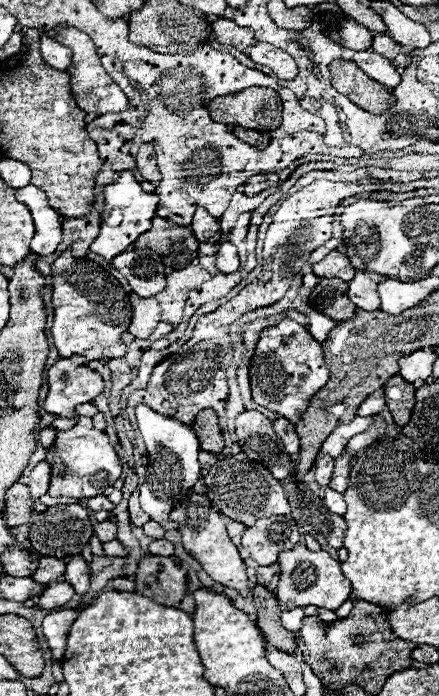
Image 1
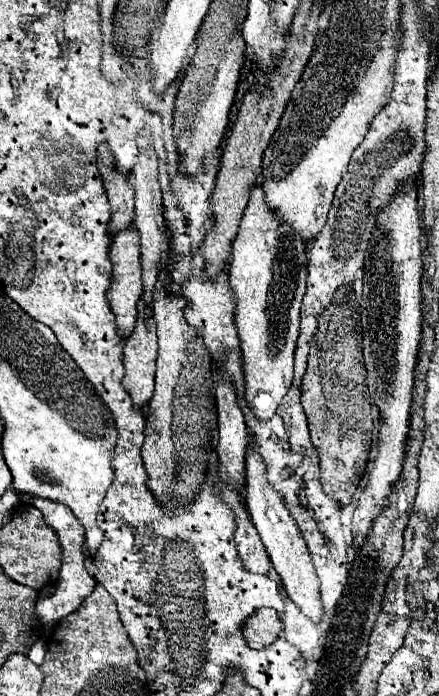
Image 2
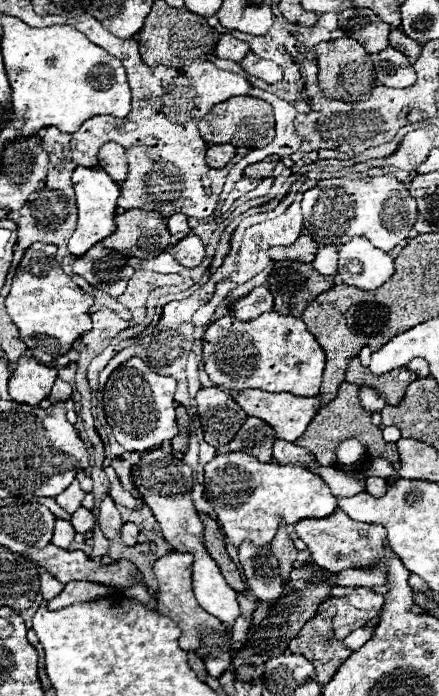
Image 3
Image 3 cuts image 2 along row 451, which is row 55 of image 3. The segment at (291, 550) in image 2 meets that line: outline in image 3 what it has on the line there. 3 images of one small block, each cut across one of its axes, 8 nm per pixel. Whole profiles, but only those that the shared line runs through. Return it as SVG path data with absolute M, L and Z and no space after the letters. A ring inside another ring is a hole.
M252 52L240 62L240 66L242 66L250 76L256 76L256 78L264 80L266 84L276 84L276 82L282 80L282 70L280 70L274 62L264 60L264 58L260 58L260 56L252 54Z

